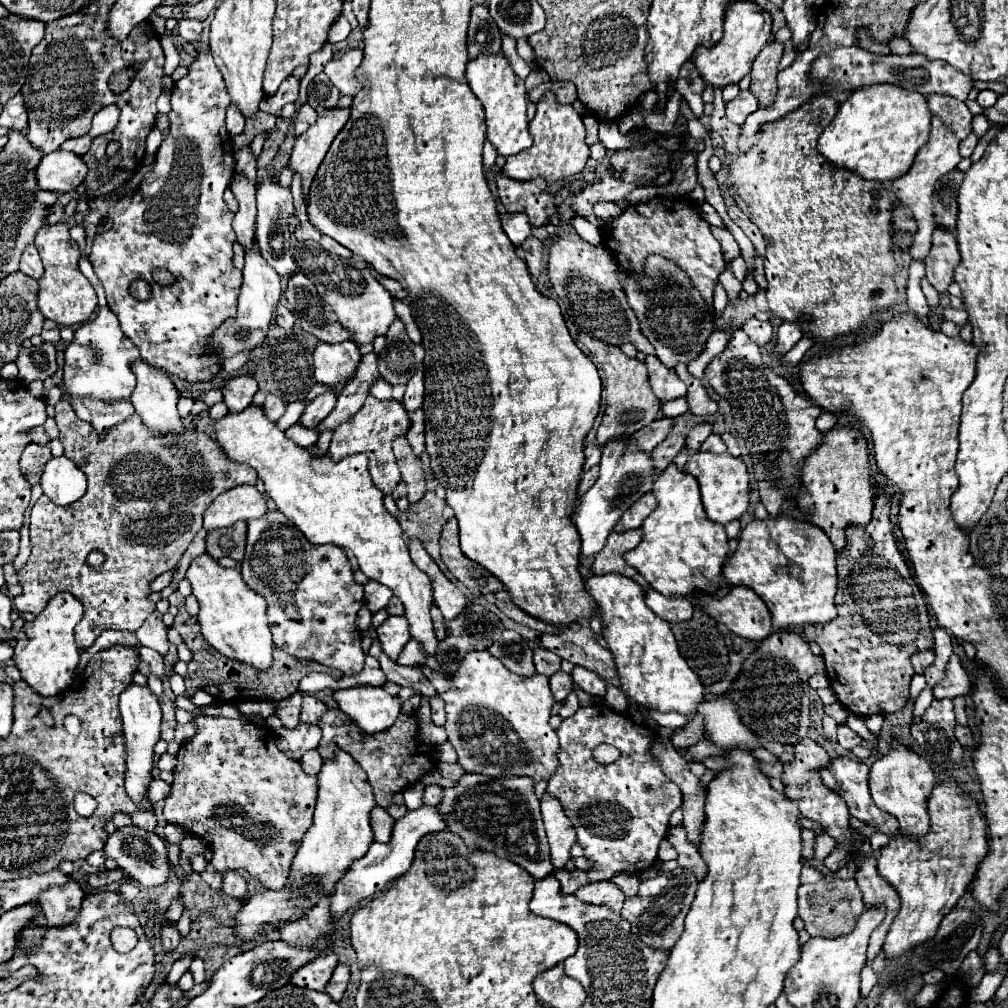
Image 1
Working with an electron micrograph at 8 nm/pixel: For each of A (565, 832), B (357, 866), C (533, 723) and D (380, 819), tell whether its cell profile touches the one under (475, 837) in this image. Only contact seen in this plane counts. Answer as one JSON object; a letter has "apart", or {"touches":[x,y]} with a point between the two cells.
{"A":{"touches":[545,835]},"B":{"touches":[440,816]},"C":{"touches":[501,776]},"D":"apart"}

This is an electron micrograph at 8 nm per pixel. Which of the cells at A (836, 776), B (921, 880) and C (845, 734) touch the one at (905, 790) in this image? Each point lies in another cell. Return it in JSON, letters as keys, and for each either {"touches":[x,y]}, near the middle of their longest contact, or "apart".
{"A":{"touches":[869,789]},"B":{"touches":[928,816]},"C":"apart"}

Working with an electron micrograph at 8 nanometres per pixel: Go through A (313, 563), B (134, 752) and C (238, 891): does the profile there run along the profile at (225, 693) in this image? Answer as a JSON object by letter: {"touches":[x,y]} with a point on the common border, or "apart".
{"A":{"touches":[309,660]},"B":"apart","C":"apart"}

